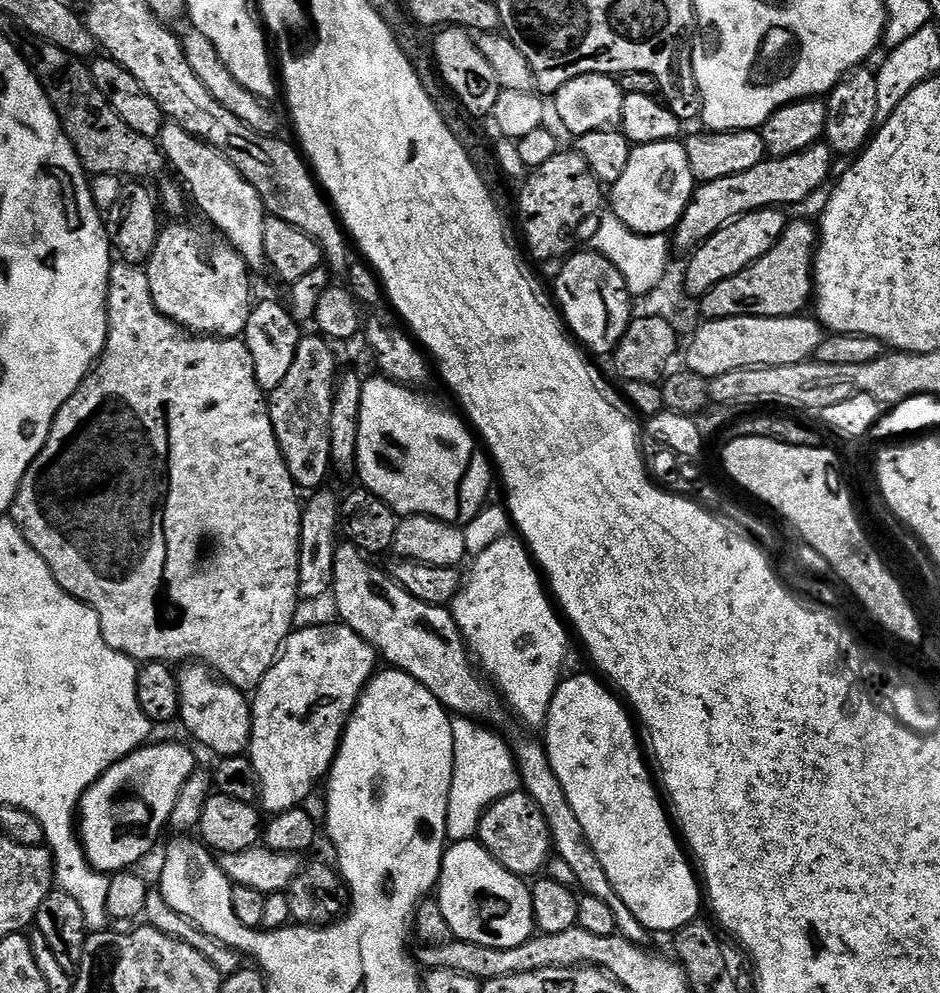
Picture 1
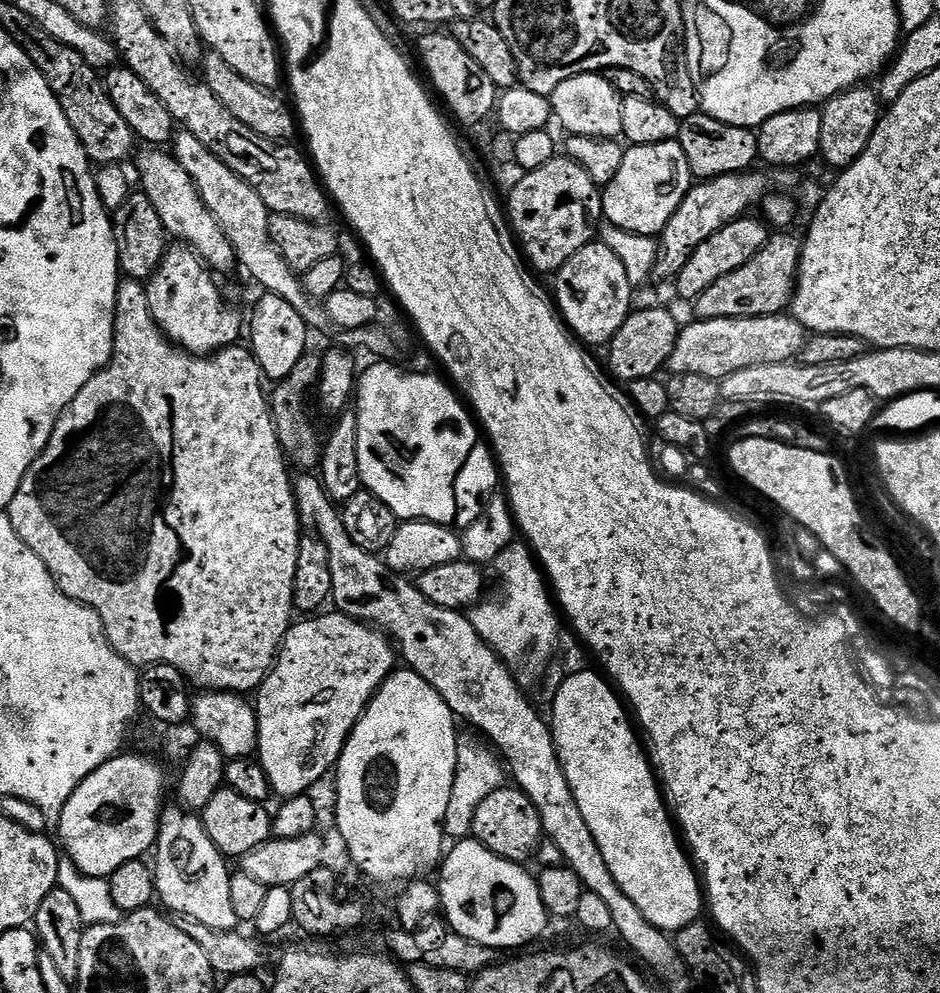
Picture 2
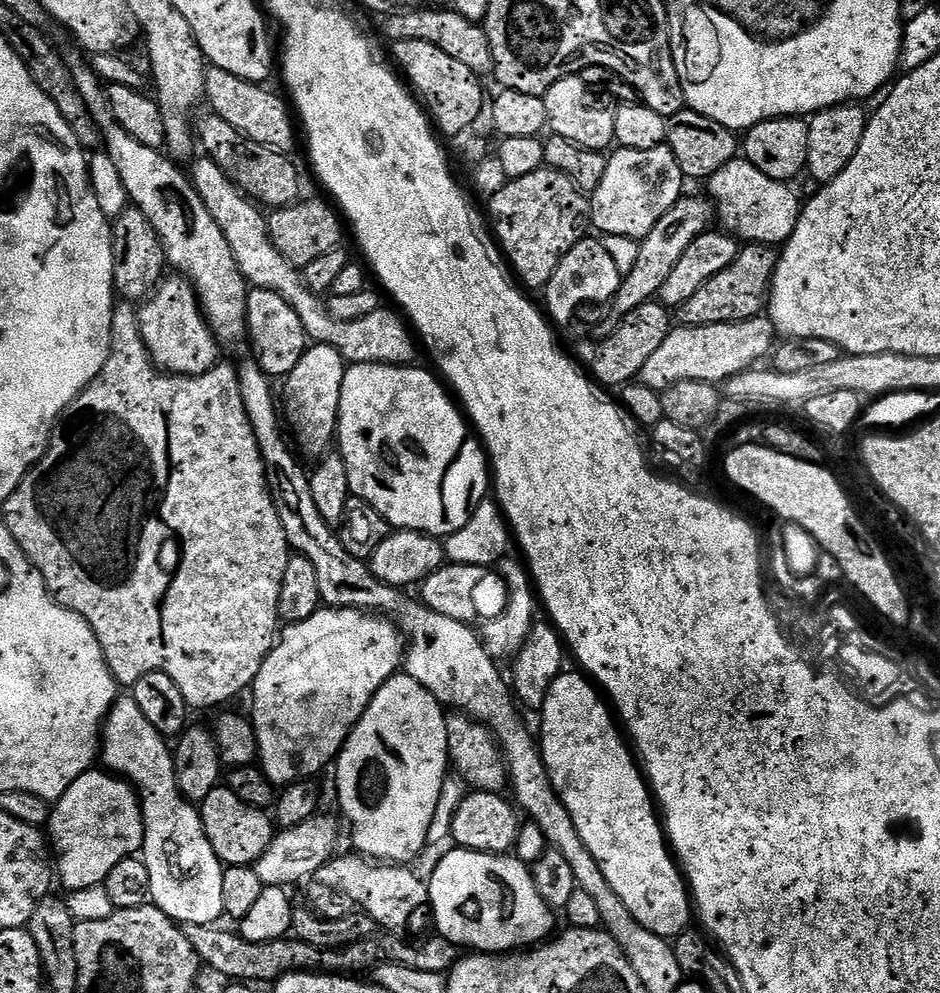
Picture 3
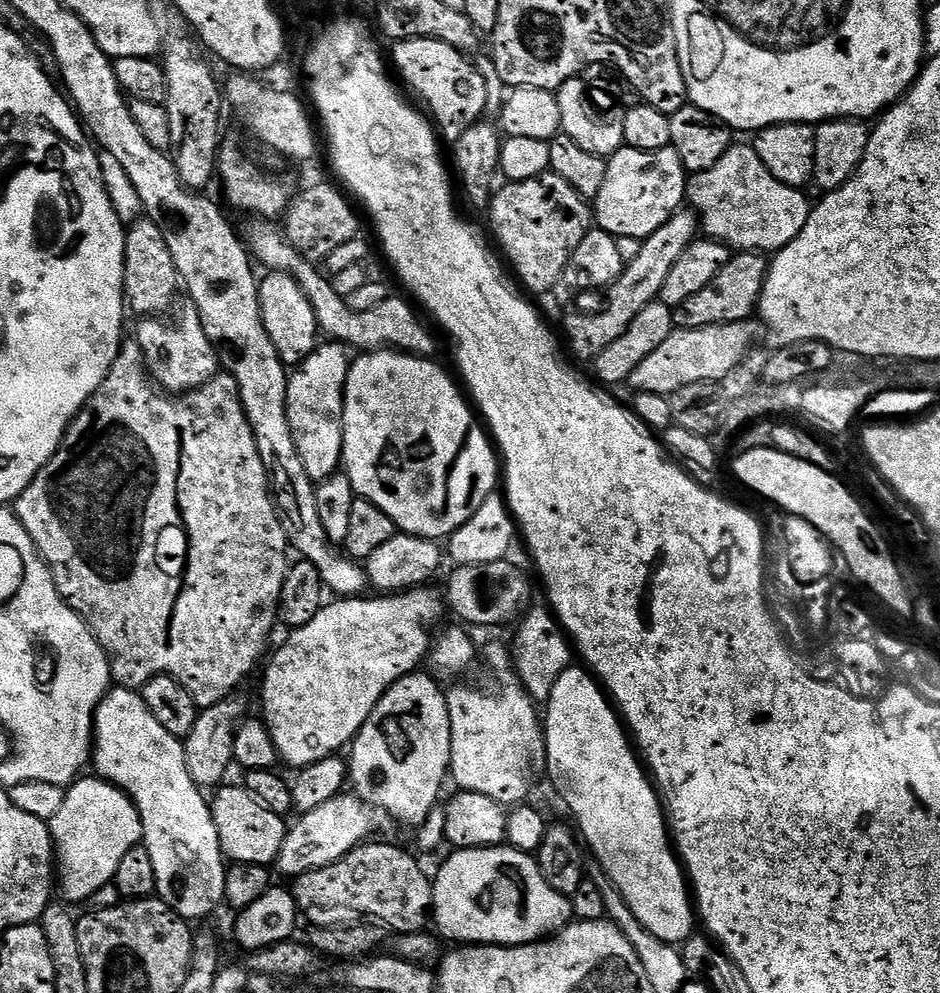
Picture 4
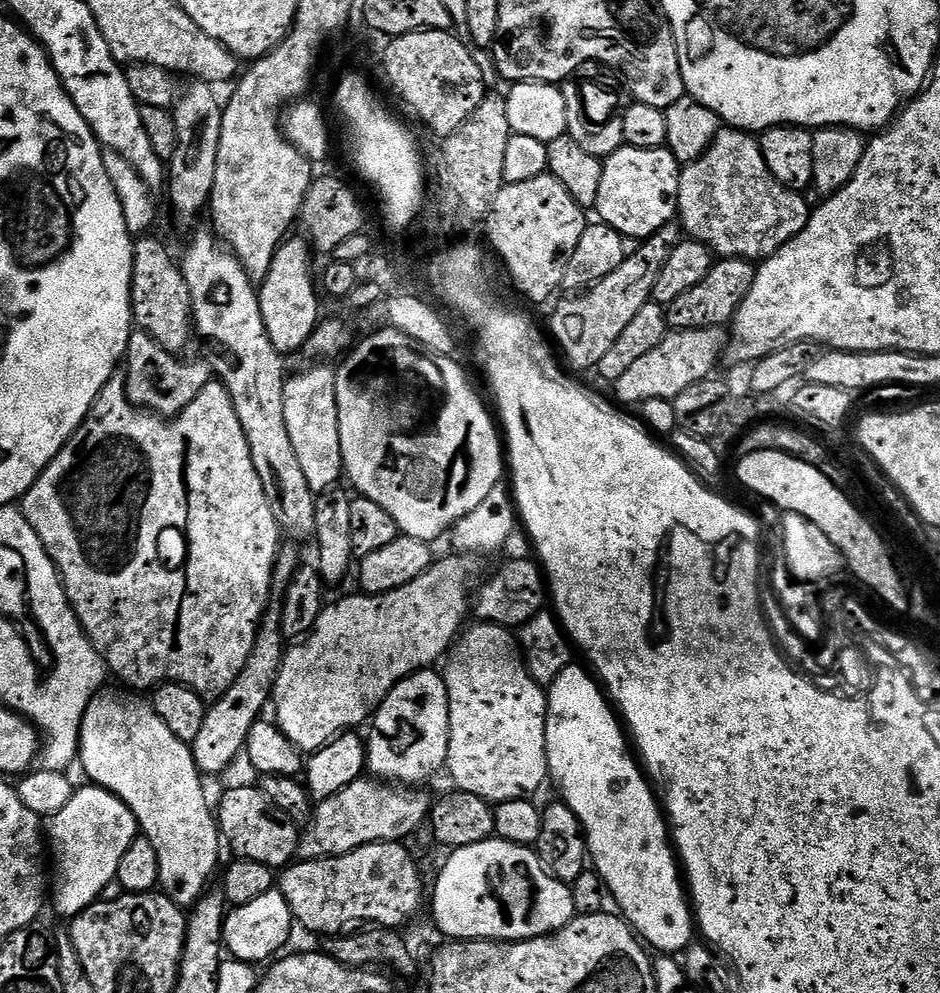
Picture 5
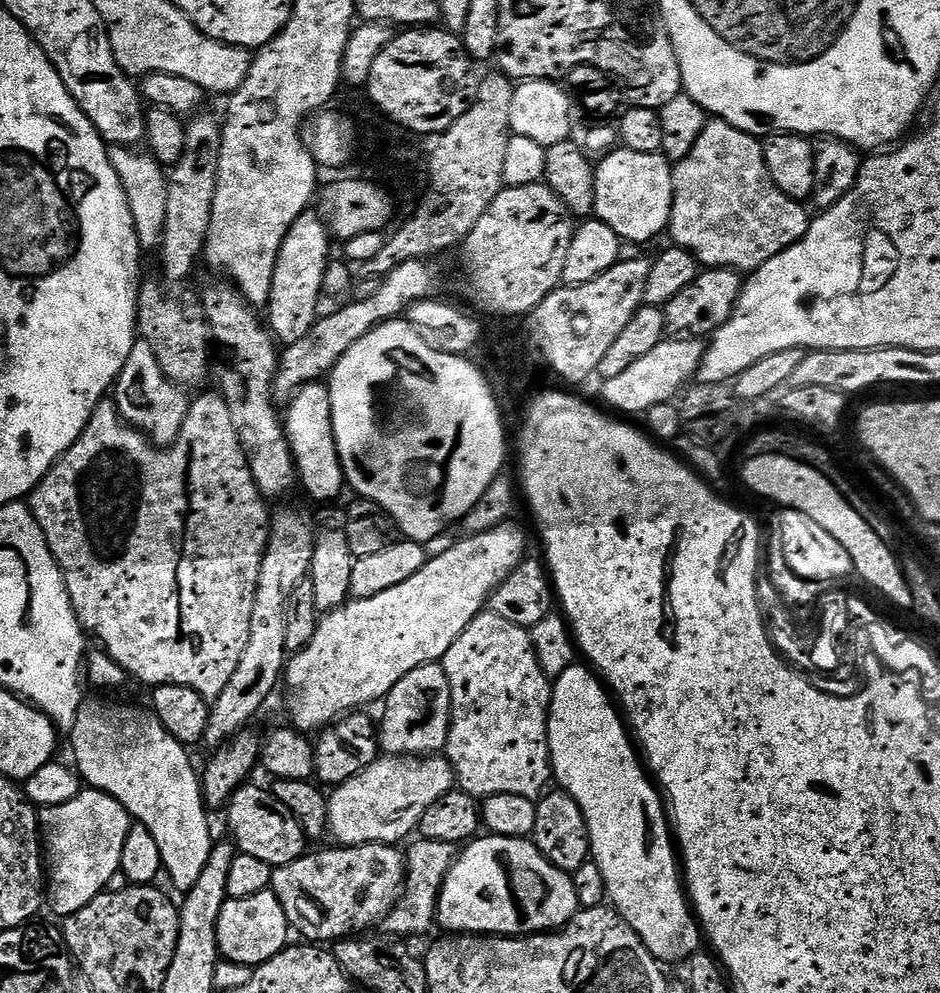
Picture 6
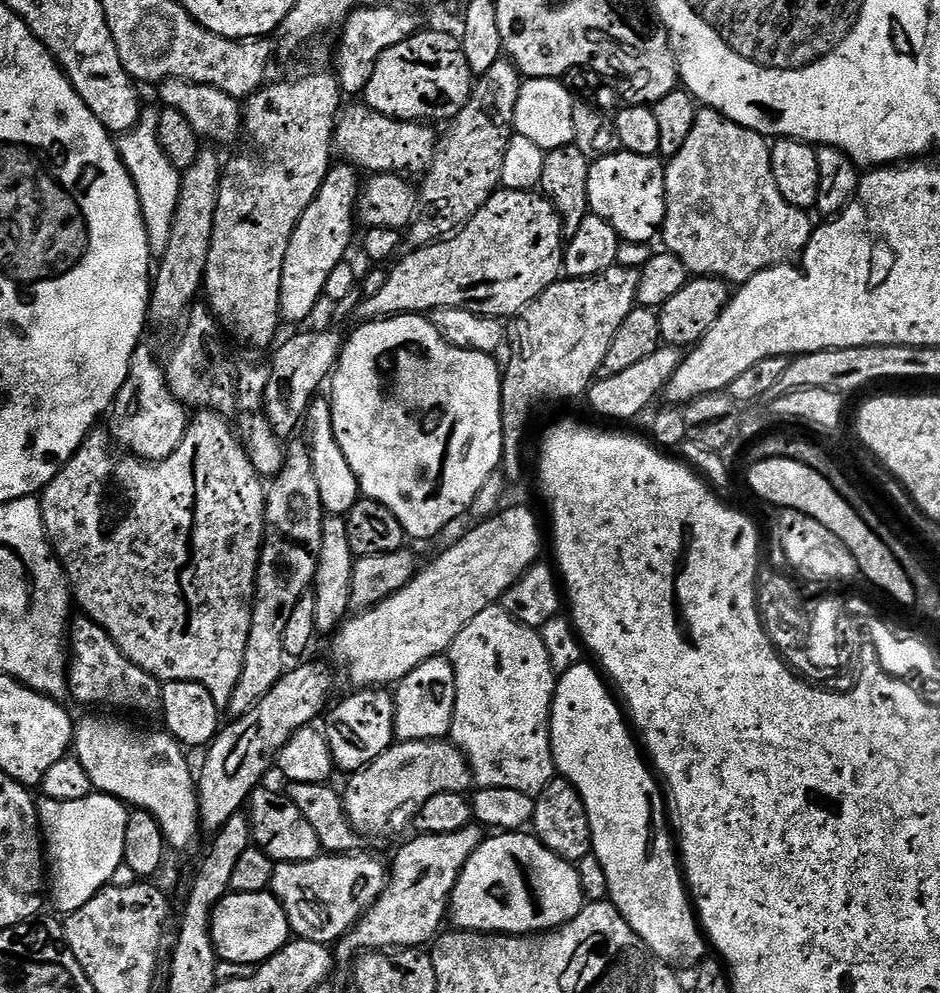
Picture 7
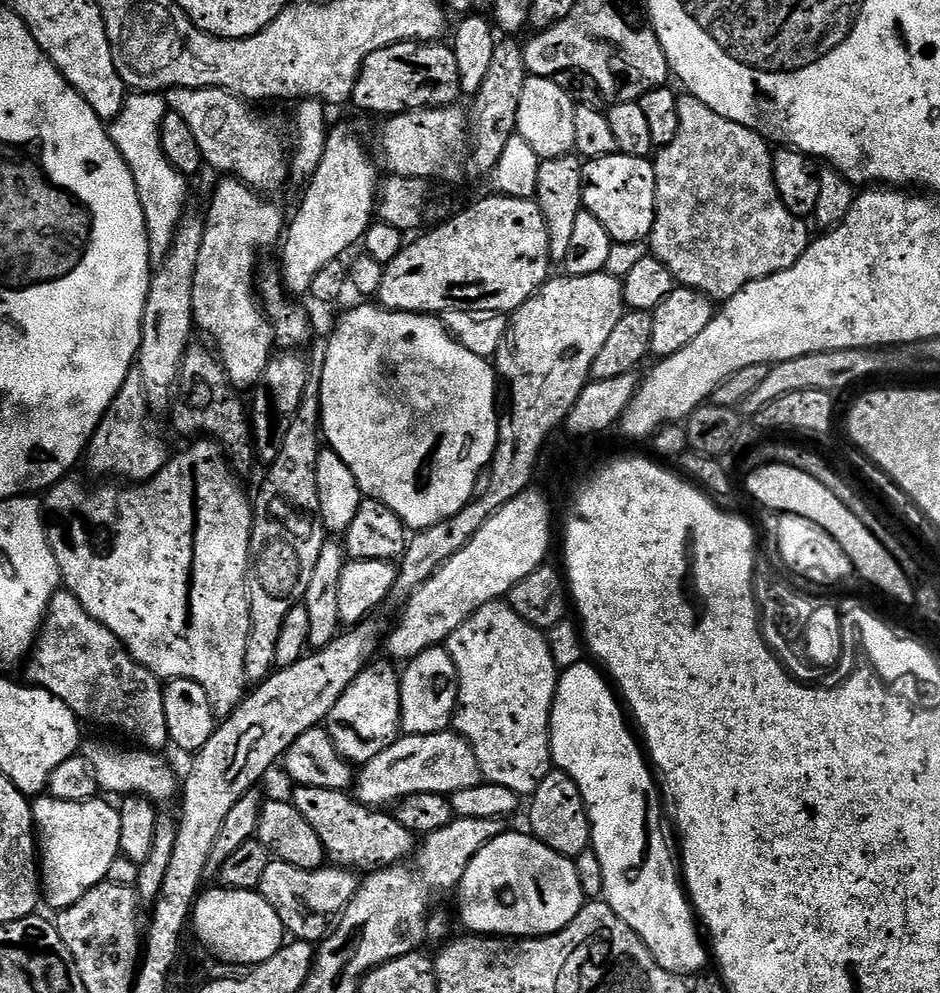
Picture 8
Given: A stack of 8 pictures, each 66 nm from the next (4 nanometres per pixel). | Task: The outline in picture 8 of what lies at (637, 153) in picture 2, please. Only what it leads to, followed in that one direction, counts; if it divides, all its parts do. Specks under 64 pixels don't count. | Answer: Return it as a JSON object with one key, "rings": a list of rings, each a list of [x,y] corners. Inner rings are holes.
{"rings":[[[617,154],[606,158],[584,160],[583,207],[602,226],[617,245],[647,241],[652,235],[656,217],[656,165],[643,156]]]}

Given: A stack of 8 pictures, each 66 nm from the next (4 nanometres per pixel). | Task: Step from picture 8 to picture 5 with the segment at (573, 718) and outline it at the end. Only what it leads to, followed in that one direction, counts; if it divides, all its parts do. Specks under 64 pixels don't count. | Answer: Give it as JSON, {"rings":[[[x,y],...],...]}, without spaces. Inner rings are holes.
{"rings":[[[576,662],[569,664],[568,668],[562,670],[562,674],[558,674],[558,678],[554,678],[554,682],[546,688],[548,693],[548,717],[546,718],[548,775],[551,783],[556,783],[557,790],[564,795],[561,796],[563,803],[568,804],[570,810],[574,810],[574,814],[580,819],[594,870],[604,879],[605,889],[610,893],[611,899],[612,896],[616,899],[617,906],[621,908],[619,911],[623,919],[631,924],[632,931],[649,949],[657,948],[655,950],[657,953],[683,953],[693,943],[694,912],[690,907],[685,885],[682,883],[682,872],[678,867],[678,856],[674,851],[673,841],[670,839],[670,828],[666,823],[665,813],[641,765],[637,763],[630,751],[625,729],[609,697],[602,691],[593,673],[587,667],[579,668],[578,664]]]}

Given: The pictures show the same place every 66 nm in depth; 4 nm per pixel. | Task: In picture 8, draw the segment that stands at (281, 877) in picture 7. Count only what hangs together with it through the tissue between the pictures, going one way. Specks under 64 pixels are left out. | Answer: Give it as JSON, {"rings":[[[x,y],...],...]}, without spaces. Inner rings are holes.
{"rings":[[[269,859],[258,889],[261,896],[274,906],[274,914],[282,918],[282,926],[289,937],[309,942],[323,941],[330,929],[360,888],[355,871],[343,866],[325,866],[314,870],[302,870],[286,862]]]}

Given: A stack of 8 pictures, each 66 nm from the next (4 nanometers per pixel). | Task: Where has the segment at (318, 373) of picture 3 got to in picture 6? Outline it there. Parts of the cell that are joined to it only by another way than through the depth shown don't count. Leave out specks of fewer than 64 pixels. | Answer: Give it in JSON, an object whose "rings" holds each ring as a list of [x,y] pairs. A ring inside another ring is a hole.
{"rings":[[[317,382],[315,384],[307,384],[302,387],[293,396],[288,404],[287,412],[284,418],[285,432],[288,435],[288,444],[291,446],[293,459],[296,462],[298,478],[301,487],[313,496],[318,504],[328,504],[336,499],[342,488],[346,486],[344,479],[344,468],[341,466],[340,452],[337,450],[337,442],[334,438],[333,430],[333,414],[330,406],[330,394],[325,383]]]}

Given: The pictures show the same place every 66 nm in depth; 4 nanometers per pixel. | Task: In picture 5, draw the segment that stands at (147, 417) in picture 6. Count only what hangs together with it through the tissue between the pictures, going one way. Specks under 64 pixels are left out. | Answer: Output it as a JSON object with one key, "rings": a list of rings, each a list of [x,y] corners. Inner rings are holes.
{"rings":[[[133,331],[128,343],[126,363],[122,368],[128,401],[136,408],[143,408],[165,418],[171,418],[186,410],[186,406],[190,406],[190,402],[194,402],[194,398],[198,398],[201,390],[213,379],[214,373],[207,359],[180,359],[184,358],[158,346],[158,342],[154,342],[150,334]]]}

